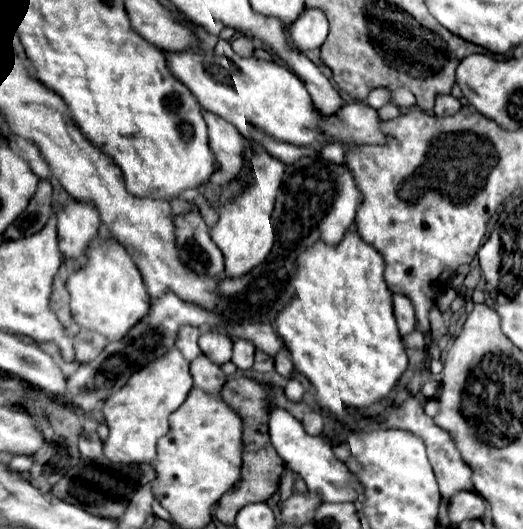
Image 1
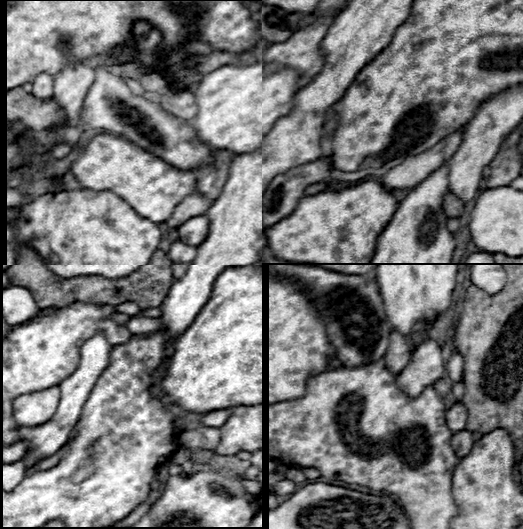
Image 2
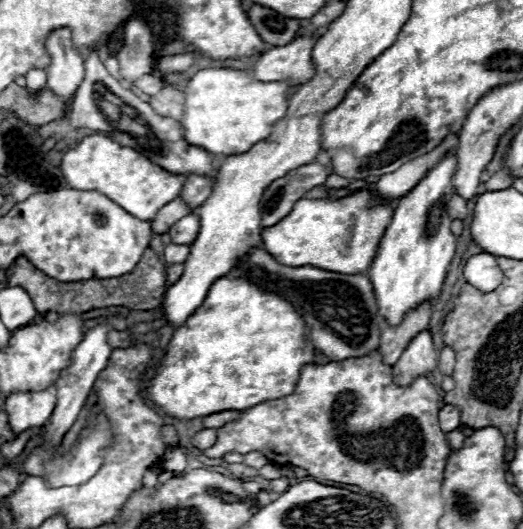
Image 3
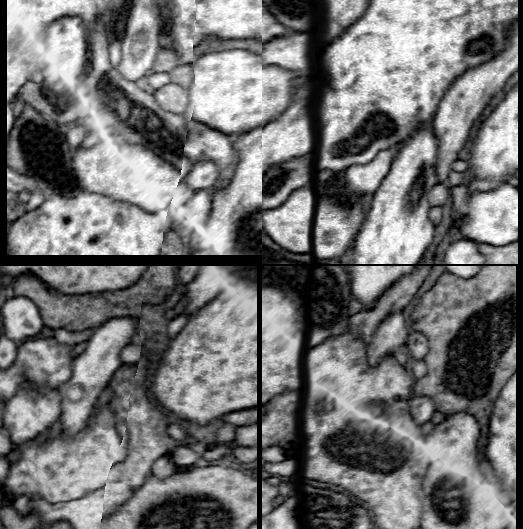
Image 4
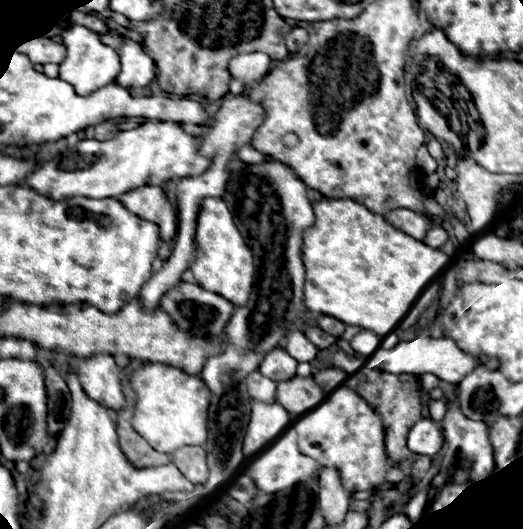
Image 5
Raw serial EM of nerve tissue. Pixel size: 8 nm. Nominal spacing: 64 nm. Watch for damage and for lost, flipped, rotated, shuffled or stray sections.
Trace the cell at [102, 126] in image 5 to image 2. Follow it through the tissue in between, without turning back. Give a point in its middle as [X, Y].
[451, 204]

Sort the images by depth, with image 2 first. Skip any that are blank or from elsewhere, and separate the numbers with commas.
2, 3, 4, 1, 5

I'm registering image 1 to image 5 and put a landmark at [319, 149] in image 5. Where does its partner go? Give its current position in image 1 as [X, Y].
[388, 201]

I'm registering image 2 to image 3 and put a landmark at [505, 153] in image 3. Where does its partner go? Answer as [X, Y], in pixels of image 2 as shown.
[505, 151]

